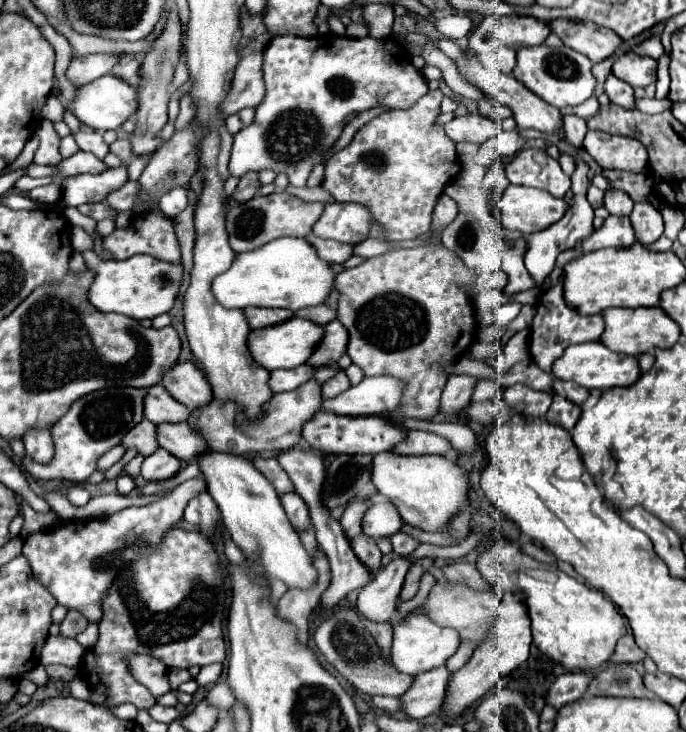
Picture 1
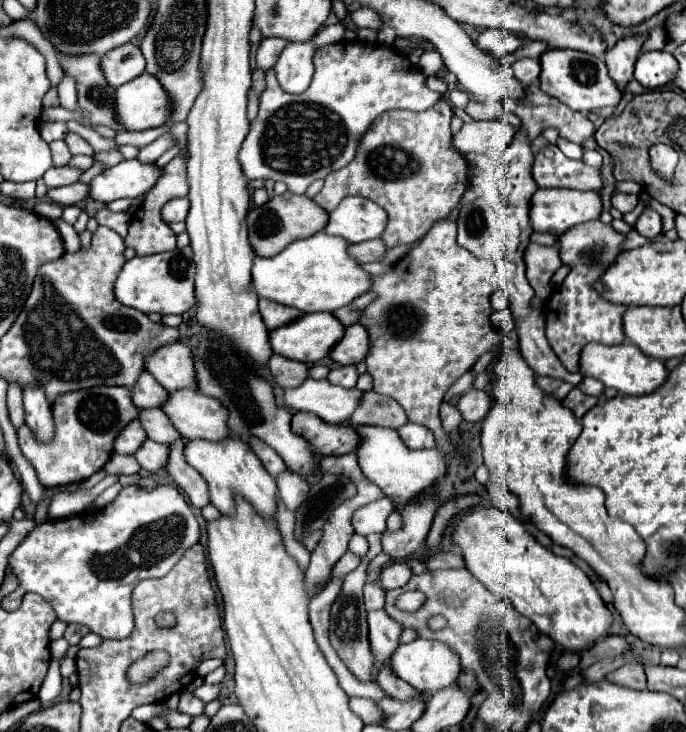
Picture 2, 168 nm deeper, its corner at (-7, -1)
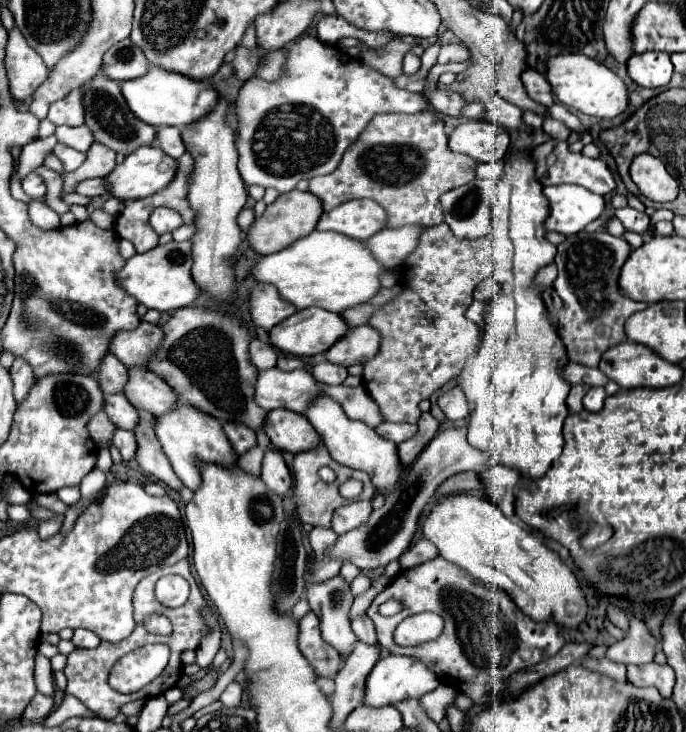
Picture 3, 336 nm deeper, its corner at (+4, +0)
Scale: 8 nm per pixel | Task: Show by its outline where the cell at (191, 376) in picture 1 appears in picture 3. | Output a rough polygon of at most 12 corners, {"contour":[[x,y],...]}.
{"contour":[[158,324],[116,332],[110,352],[126,366],[146,366],[164,338]]}

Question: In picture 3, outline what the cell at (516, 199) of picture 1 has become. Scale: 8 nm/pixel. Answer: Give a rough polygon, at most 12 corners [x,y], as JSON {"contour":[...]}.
{"contour":[[576,184],[546,186],[546,228],[568,236],[606,208]]}

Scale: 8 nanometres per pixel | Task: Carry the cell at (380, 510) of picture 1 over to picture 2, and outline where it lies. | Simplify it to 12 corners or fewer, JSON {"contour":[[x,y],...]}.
{"contour":[[387,497],[357,509],[355,533],[383,533],[395,505]]}

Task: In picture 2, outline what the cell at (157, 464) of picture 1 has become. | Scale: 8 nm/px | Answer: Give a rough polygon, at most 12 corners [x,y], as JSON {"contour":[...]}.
{"contour":[[147,439],[135,457],[145,471],[167,465],[167,445]]}

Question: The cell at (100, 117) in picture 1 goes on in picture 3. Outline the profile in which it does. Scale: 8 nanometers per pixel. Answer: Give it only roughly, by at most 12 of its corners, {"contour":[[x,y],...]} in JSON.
{"contour":[[164,68],[120,88],[136,118],[157,128],[208,116],[210,80]]}

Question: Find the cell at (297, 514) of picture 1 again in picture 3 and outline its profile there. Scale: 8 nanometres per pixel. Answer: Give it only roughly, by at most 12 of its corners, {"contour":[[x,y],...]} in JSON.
{"contour":[[266,450],[260,478],[284,496],[292,476],[278,450]]}

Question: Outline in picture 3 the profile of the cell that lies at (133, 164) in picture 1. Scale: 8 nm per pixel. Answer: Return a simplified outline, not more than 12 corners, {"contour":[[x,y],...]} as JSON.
{"contour":[[162,126],[156,146],[172,158],[186,152],[180,128]]}

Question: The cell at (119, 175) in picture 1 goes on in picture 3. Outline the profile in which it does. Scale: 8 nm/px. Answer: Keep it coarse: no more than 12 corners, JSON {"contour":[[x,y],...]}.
{"contour":[[156,146],[134,150],[108,176],[122,200],[152,196],[176,176]]}

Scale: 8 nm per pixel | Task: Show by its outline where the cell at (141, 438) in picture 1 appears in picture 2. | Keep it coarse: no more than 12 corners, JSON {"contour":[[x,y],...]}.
{"contour":[[131,421],[115,439],[115,453],[135,455],[147,439]]}

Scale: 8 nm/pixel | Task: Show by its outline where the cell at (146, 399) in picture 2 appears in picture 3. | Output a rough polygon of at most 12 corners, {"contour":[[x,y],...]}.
{"contour":[[112,352],[100,362],[96,380],[104,394],[118,394],[128,370]]}

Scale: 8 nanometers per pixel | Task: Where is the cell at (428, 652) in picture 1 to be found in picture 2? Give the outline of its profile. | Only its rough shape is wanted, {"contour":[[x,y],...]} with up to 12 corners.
{"contour":[[417,639],[391,657],[417,691],[455,683],[459,657],[447,643]]}

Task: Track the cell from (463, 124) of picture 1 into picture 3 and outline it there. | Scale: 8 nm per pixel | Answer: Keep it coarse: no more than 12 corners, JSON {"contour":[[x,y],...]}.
{"contour":[[488,120],[462,122],[450,150],[478,162],[502,160],[508,132]]}

